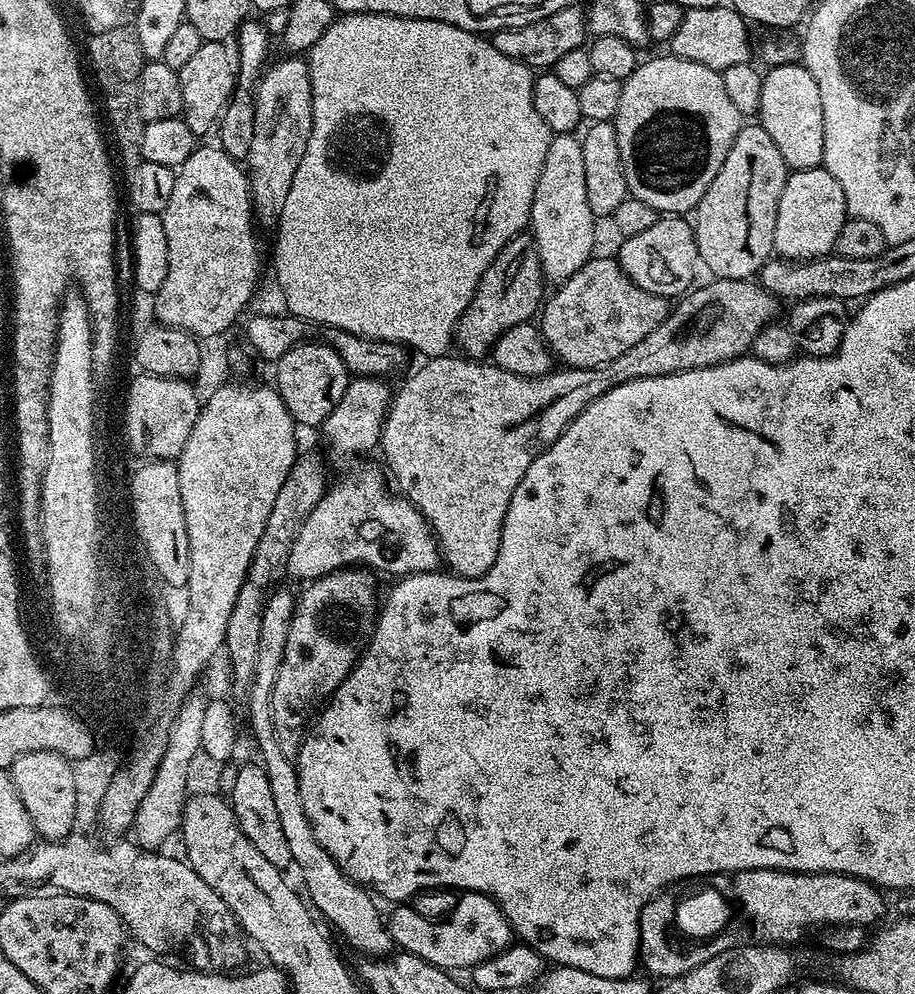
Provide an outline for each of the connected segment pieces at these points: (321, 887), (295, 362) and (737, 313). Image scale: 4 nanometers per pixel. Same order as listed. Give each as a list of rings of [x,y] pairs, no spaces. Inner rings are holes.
[[[280,588],[269,595],[264,602],[262,614],[262,630],[258,634],[258,654],[255,668],[248,688],[248,724],[252,727],[252,736],[264,754],[262,767],[270,778],[270,790],[274,793],[274,806],[278,809],[278,818],[282,822],[282,830],[286,834],[286,842],[290,842],[292,864],[300,867],[304,875],[304,888],[311,907],[320,912],[368,958],[388,958],[393,955],[392,935],[388,932],[385,917],[380,917],[377,897],[362,884],[357,884],[338,865],[334,858],[318,842],[314,830],[310,826],[310,818],[306,818],[306,810],[302,806],[302,794],[298,786],[298,774],[293,757],[282,754],[274,734],[274,682],[278,678],[278,670],[282,666],[284,647],[288,637],[288,627],[296,609],[295,591]],[[312,899],[312,900],[311,900]],[[320,911],[320,912],[319,912]]]
[[[301,342],[280,360],[275,361],[276,393],[282,398],[286,410],[291,414],[297,425],[323,425],[324,419],[342,402],[342,394],[346,394],[350,373],[348,367],[338,358],[336,351],[323,342]]]
[[[712,278],[709,281],[709,284],[702,285],[703,283],[701,283],[699,286],[693,287],[687,294],[679,297],[675,301],[674,307],[669,311],[668,317],[658,326],[658,330],[652,330],[646,338],[642,338],[642,342],[637,342],[636,345],[630,346],[630,350],[626,350],[626,354],[618,354],[618,358],[614,362],[604,365],[603,368],[569,368],[564,366],[559,369],[561,372],[553,370],[545,376],[533,378],[531,376],[510,374],[491,362],[481,362],[476,358],[465,358],[460,354],[449,354],[425,359],[423,361],[424,365],[401,386],[400,392],[398,388],[394,399],[391,401],[390,411],[387,413],[383,429],[380,433],[378,448],[379,451],[384,451],[382,464],[390,473],[394,484],[394,479],[396,479],[397,486],[395,484],[395,487],[398,489],[399,495],[411,502],[424,515],[424,519],[431,524],[436,542],[440,545],[440,555],[443,563],[445,565],[449,564],[447,567],[455,575],[462,576],[465,580],[476,580],[480,576],[484,576],[496,565],[506,510],[510,506],[512,495],[518,486],[518,482],[522,482],[526,470],[530,470],[530,462],[534,462],[534,458],[542,455],[572,425],[572,421],[578,418],[578,414],[584,412],[584,408],[595,396],[602,395],[606,390],[613,388],[615,384],[625,384],[628,380],[641,380],[647,376],[665,376],[671,372],[698,370],[699,368],[706,368],[715,364],[725,364],[731,360],[736,360],[751,349],[754,338],[758,338],[761,330],[767,324],[771,324],[777,319],[776,311],[782,307],[781,301],[773,296],[771,292],[761,288],[759,283],[753,282],[751,279],[721,280],[719,278]]]

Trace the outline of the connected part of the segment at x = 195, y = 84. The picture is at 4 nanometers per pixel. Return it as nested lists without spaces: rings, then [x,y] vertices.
[[[206,40],[198,51],[186,61],[180,71],[182,86],[182,110],[180,116],[190,126],[196,137],[204,138],[208,131],[219,125],[221,116],[232,101],[233,93],[237,90],[237,61],[233,49],[227,43],[218,40]]]

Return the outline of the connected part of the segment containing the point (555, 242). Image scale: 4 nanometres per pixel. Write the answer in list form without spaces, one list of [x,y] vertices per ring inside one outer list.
[[[576,134],[553,135],[546,150],[546,162],[542,162],[542,174],[538,174],[538,186],[534,190],[530,235],[536,243],[538,258],[542,262],[545,281],[563,282],[572,277],[586,261],[593,259],[592,247],[596,244],[596,224],[598,217],[590,210],[586,202],[586,170],[582,163],[581,137]]]

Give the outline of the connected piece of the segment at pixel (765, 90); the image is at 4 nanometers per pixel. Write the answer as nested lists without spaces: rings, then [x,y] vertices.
[[[803,63],[768,68],[763,77],[758,123],[774,138],[774,146],[778,146],[789,169],[801,172],[821,167],[824,163],[824,115],[818,82],[814,82]]]

